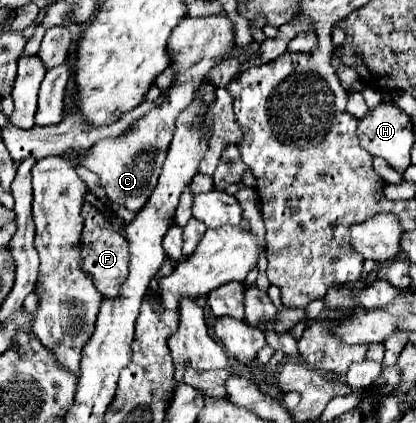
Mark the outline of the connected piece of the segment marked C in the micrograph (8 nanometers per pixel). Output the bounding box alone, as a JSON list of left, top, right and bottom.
[76,16,234,212]

